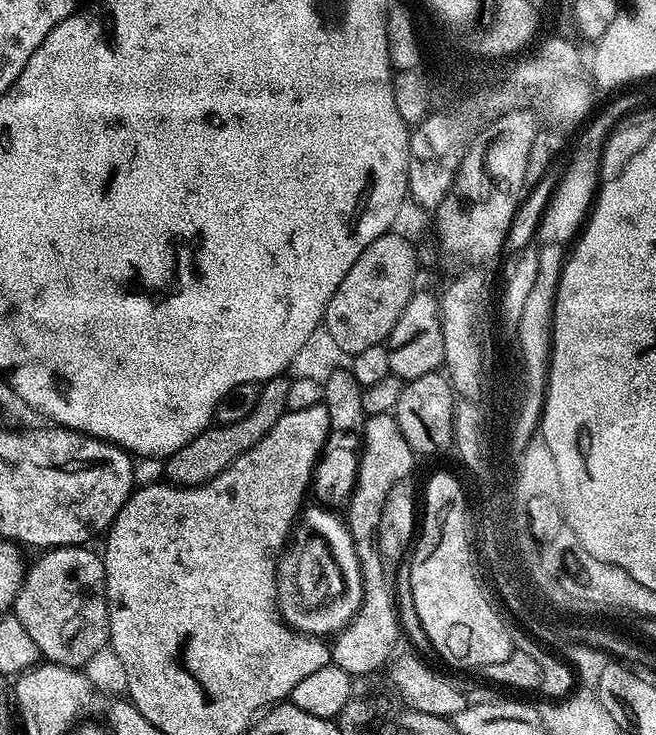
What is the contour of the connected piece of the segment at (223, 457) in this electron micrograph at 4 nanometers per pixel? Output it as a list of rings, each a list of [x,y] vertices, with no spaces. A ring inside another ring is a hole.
[[[281,374],[259,385],[256,409],[246,418],[242,418],[242,422],[209,427],[190,442],[186,442],[182,450],[167,457],[167,479],[182,488],[197,488],[199,484],[210,482],[222,470],[229,468],[239,456],[250,450],[250,446],[258,446],[258,442],[262,442],[262,438],[270,434],[274,422],[278,422],[278,418],[282,418],[288,411],[286,398],[290,394],[292,380],[286,377],[287,375]]]

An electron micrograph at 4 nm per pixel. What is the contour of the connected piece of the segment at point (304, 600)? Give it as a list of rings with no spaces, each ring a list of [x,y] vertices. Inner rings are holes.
[[[307,507],[301,513],[287,546],[278,558],[277,607],[289,627],[308,635],[332,636],[343,629],[360,608],[359,592],[356,592],[356,600],[352,600],[352,608],[348,608],[348,612],[340,608],[340,604],[344,604],[344,596],[348,596],[348,572],[344,572],[344,560],[352,556],[352,564],[360,563],[347,525],[330,514],[329,509],[315,507]],[[292,612],[296,612],[296,620],[292,620]],[[336,620],[340,620],[340,624],[336,624]]]

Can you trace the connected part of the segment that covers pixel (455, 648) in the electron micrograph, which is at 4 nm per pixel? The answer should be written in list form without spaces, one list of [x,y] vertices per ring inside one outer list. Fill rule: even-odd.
[[[417,535],[410,552],[411,558],[412,564],[407,565],[407,570],[410,574],[410,590],[414,594],[414,610],[418,610],[418,618],[422,622],[422,630],[426,630],[428,635],[431,651],[436,651],[446,663],[456,668],[476,670],[483,670],[490,666],[490,662],[504,662],[512,655],[512,633],[476,581],[476,572],[472,569],[472,548],[466,539]]]

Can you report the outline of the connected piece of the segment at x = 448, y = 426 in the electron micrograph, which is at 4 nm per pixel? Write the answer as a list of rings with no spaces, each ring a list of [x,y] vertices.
[[[439,371],[422,374],[422,378],[414,378],[405,383],[402,394],[398,397],[394,415],[398,422],[398,430],[402,430],[402,438],[406,438],[417,457],[436,456],[448,447],[453,447],[456,401],[457,397],[447,375]]]

